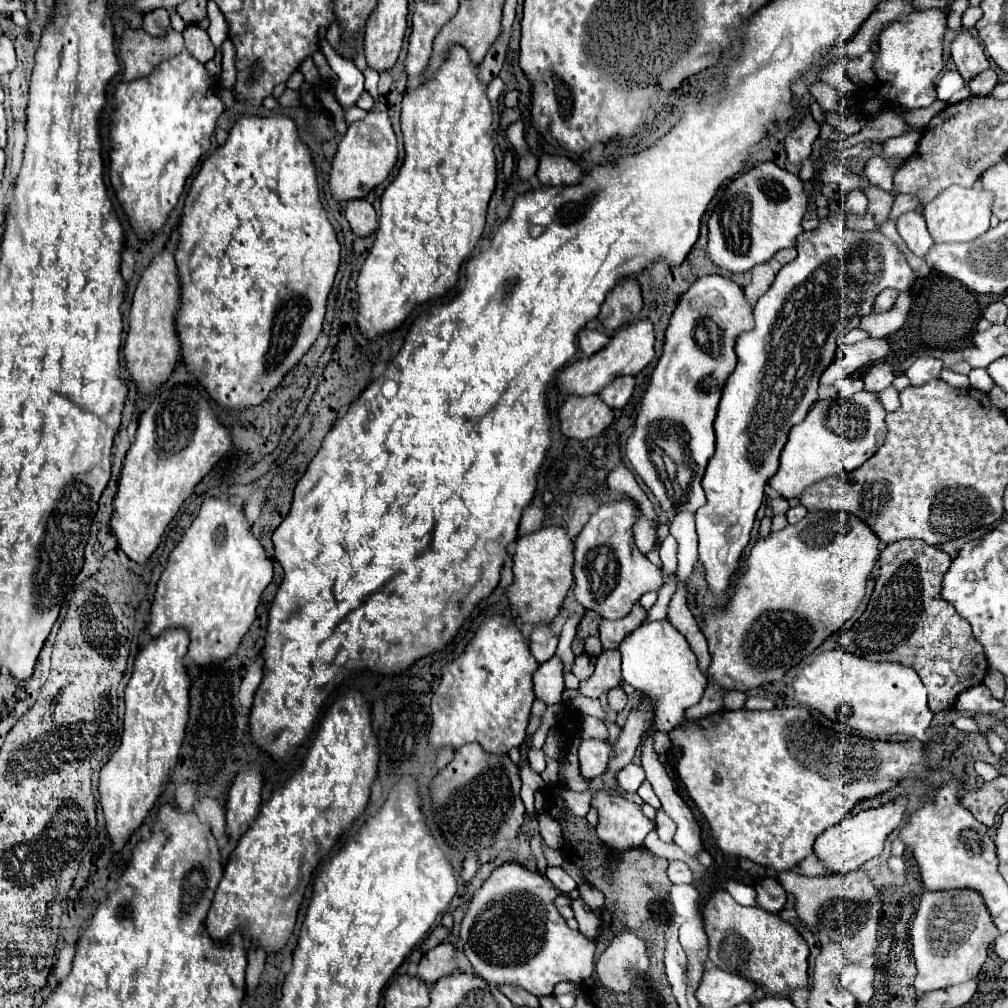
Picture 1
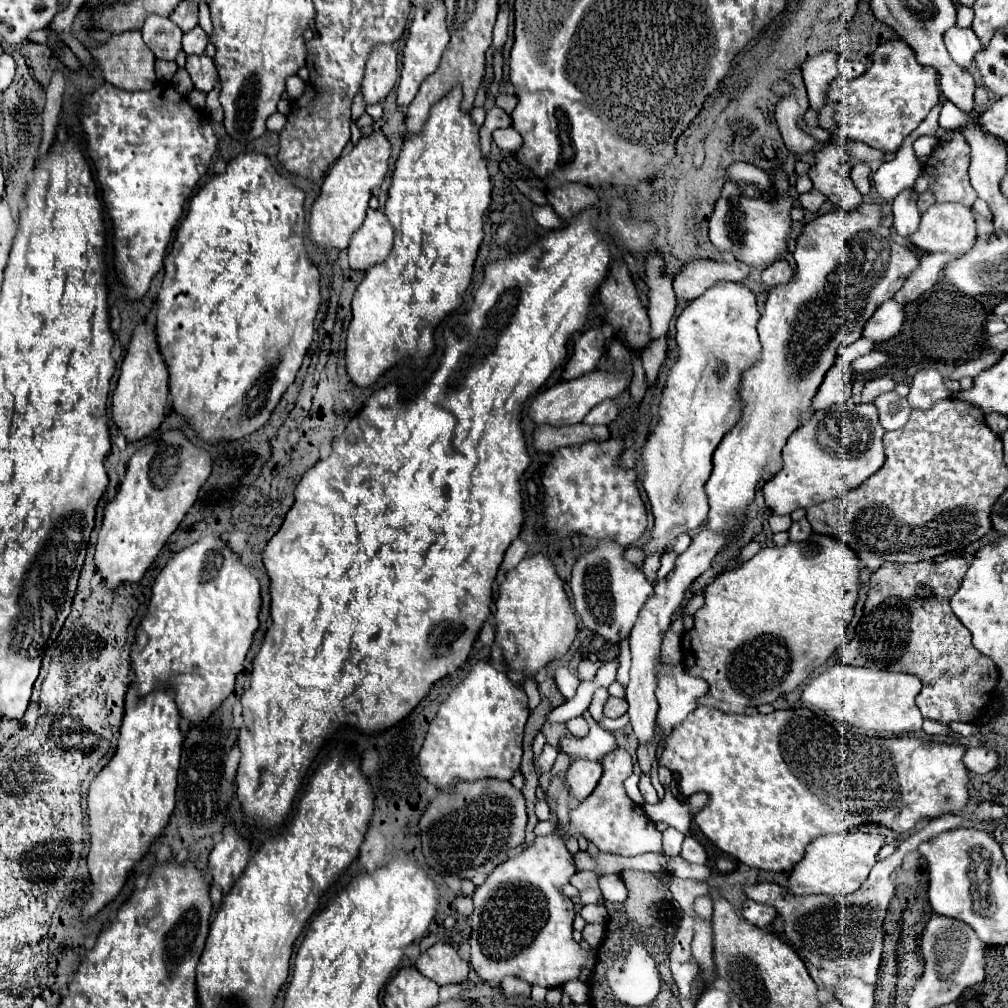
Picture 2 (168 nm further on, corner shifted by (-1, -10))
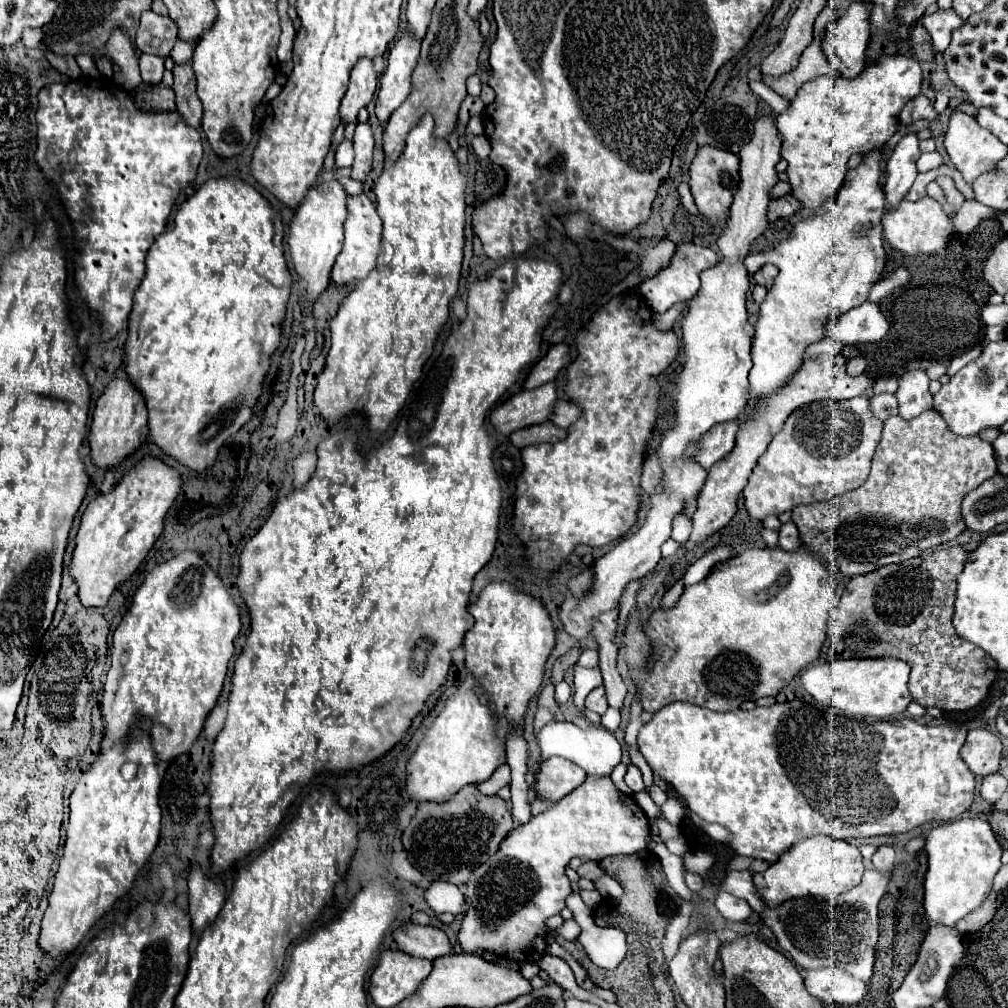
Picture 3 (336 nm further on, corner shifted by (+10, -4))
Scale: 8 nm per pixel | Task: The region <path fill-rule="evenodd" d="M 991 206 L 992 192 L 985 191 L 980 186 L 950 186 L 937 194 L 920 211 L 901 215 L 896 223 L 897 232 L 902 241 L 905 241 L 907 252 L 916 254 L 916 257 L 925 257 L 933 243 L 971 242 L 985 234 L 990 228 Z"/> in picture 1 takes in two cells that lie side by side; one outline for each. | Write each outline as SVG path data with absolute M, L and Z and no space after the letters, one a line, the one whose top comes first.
M954 185L937 194L921 211L934 243L964 243L975 240L989 230L991 206L992 192L985 191L980 186L964 188Z
M910 211L901 215L896 227L899 237L905 241L907 252L916 254L916 257L925 257L934 241L927 230L922 211Z

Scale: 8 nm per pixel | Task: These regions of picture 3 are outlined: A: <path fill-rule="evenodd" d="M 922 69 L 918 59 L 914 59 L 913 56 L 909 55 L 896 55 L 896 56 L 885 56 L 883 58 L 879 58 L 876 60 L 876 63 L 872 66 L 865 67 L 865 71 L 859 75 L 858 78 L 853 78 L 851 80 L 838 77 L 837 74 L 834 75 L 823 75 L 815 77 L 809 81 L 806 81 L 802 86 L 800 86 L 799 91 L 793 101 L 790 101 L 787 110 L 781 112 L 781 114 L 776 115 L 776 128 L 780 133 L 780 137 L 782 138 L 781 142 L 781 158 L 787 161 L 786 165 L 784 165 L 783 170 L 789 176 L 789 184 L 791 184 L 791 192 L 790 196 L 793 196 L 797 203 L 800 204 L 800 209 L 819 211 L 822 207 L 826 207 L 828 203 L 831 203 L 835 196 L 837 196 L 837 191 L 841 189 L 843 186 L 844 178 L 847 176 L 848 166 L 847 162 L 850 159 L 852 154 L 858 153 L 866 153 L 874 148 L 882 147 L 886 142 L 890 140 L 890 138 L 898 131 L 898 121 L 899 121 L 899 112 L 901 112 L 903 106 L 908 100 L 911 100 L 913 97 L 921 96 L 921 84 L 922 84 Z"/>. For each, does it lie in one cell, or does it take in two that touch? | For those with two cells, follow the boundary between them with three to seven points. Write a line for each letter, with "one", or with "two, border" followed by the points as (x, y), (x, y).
A: one

